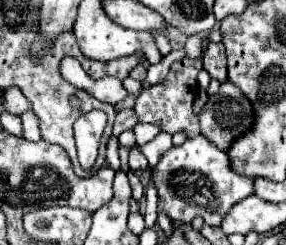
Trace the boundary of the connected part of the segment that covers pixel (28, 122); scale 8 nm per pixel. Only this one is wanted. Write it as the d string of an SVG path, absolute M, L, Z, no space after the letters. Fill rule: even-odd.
M28 110L28 112L22 114L22 136L24 136L26 140L32 140L32 142L38 142L38 140L40 140L38 120L36 120L36 116L32 114L32 110Z

